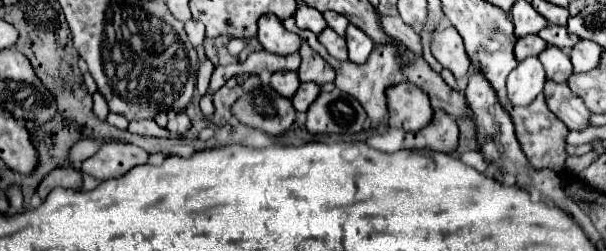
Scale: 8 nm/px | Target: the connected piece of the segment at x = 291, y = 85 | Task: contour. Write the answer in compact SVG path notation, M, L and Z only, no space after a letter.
M274 72L270 78L270 86L284 98L292 98L300 86L300 80L296 72Z

